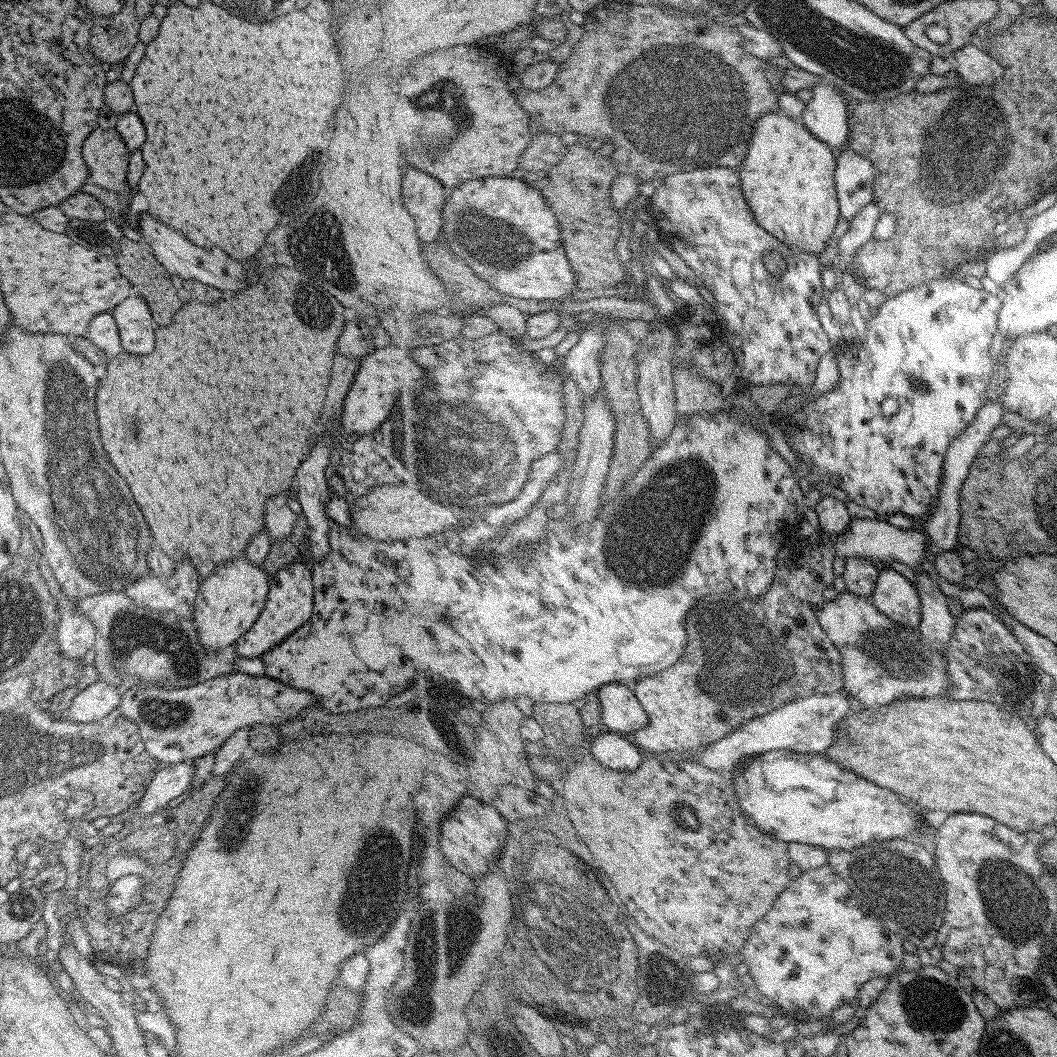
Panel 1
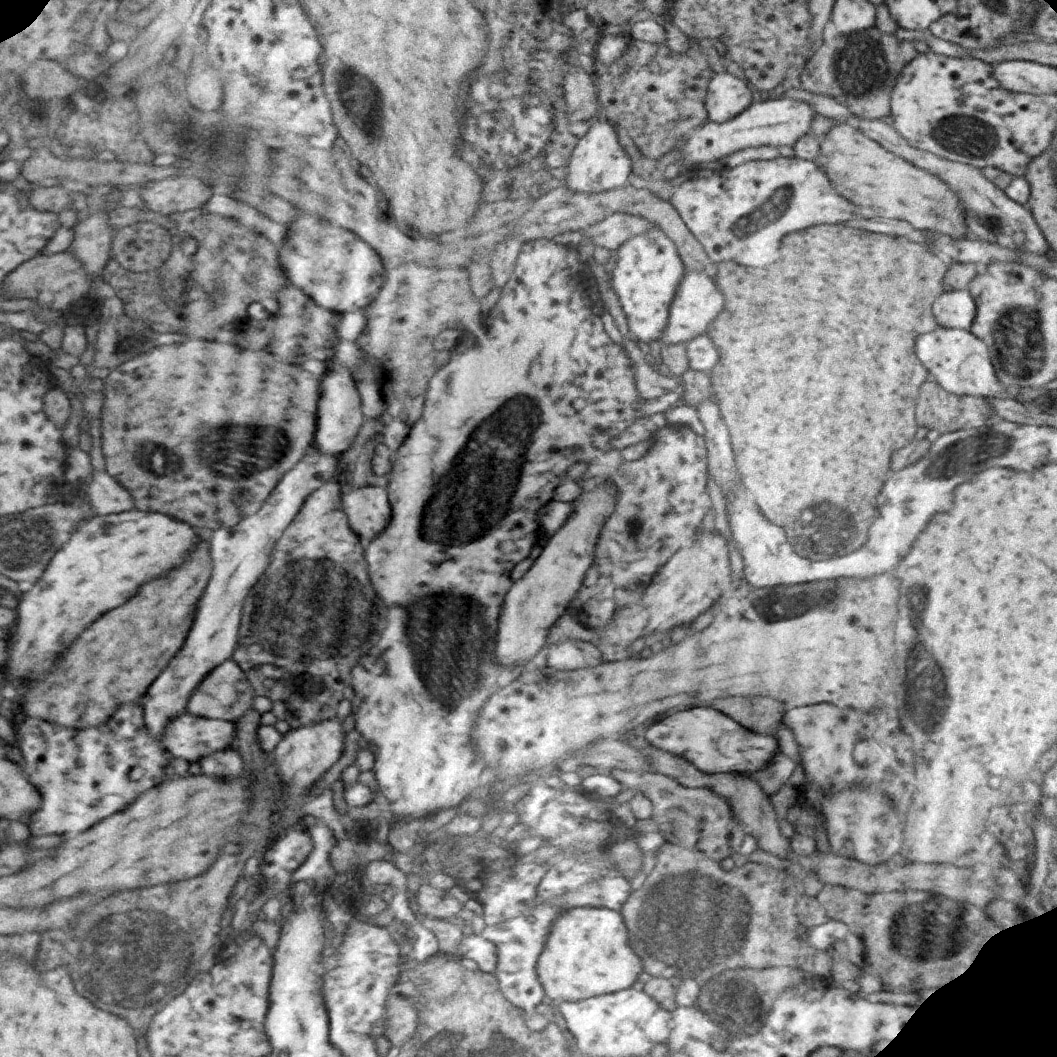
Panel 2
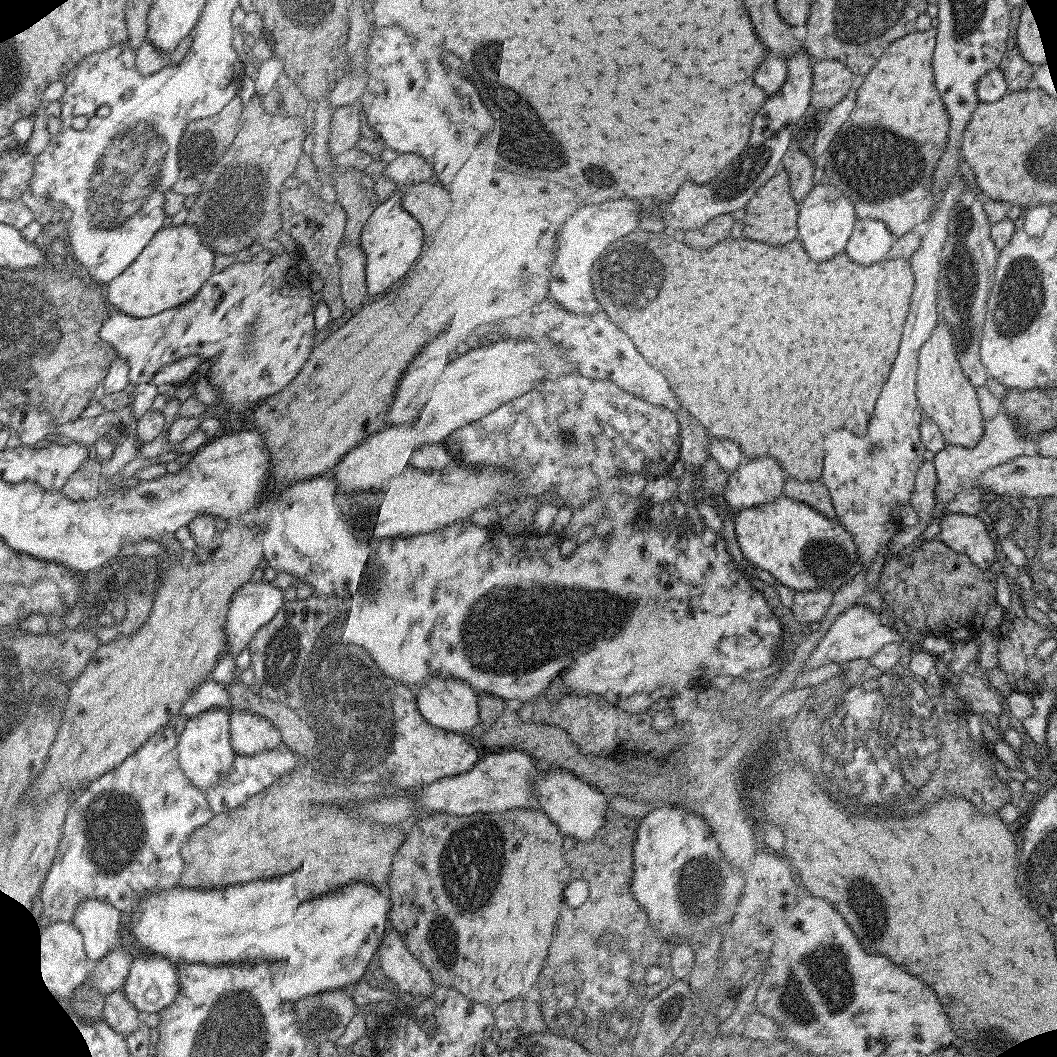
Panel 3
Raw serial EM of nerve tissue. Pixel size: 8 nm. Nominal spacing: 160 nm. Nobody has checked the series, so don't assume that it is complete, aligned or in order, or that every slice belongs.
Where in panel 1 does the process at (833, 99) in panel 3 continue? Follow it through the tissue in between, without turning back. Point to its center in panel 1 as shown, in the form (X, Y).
(84, 206)

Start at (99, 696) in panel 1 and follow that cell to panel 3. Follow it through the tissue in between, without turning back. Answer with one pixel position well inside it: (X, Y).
(966, 535)

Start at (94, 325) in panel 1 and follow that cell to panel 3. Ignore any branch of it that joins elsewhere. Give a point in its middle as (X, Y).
(868, 242)

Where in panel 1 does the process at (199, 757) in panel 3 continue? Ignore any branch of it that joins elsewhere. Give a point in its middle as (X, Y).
(898, 597)

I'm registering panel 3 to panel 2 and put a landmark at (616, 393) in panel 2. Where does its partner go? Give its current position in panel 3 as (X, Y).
(681, 522)

